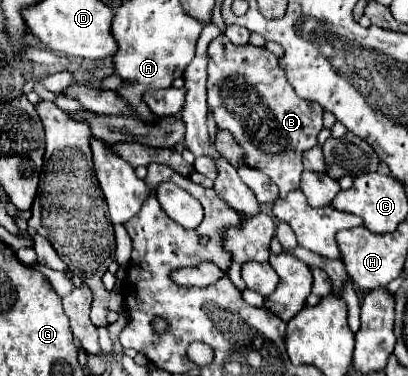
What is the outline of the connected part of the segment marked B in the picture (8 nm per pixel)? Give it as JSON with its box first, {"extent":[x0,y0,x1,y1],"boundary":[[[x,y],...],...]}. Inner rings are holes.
{"extent":[208,34,322,198],"boundary":[[[224,34],[214,38],[208,46],[208,106],[214,112],[218,128],[226,128],[234,134],[236,142],[242,146],[246,164],[250,168],[262,170],[280,188],[280,198],[290,190],[298,190],[302,166],[302,154],[316,146],[316,136],[322,130],[322,106],[318,102],[302,100],[286,80],[284,70],[278,66],[278,58],[266,50],[252,44],[236,46]]]}

